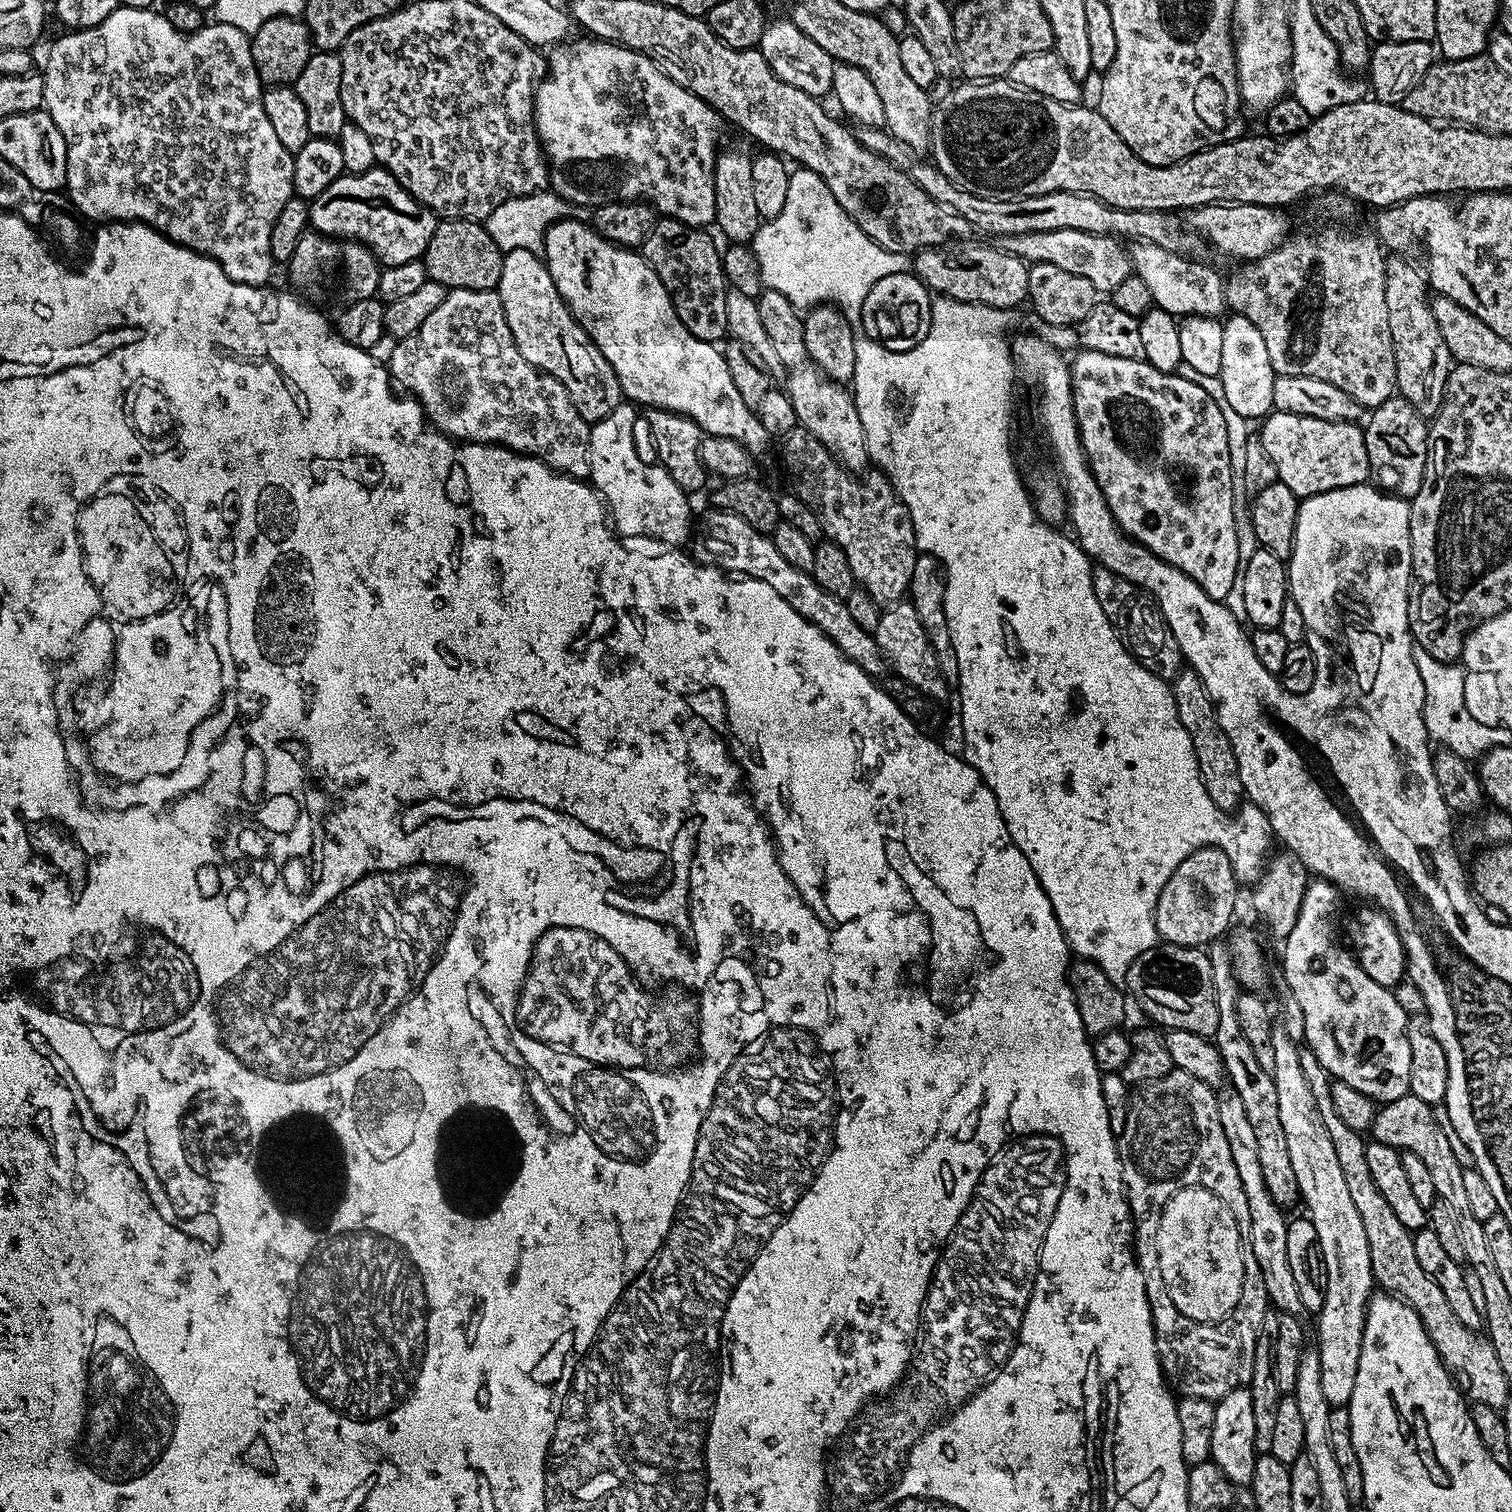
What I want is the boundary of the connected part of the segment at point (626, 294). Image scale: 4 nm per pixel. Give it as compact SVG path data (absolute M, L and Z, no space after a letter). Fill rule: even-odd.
M576 219L560 220L554 226L550 226L550 230L544 239L542 259L548 265L550 278L554 278L554 286L558 290L558 294L566 302L570 314L583 326L586 334L598 346L598 350L602 350L602 358L606 358L606 362L610 362L610 366L620 383L621 393L629 401L635 402L644 408L665 408L667 412L677 412L683 416L688 416L699 426L701 433L737 440L751 456L760 458L760 455L768 448L770 437L767 430L762 426L762 422L756 416L755 411L748 408L746 402L742 402L741 396L738 395L734 381L730 378L730 370L726 370L725 353L723 351L719 352L716 349L719 347L713 341L694 338L694 334L690 334L690 330L686 330L686 326L682 326L682 318L678 318L678 314L670 302L670 294L666 294L666 286L662 286L658 274L654 274L654 270L647 264L639 251L631 248L620 248L618 245L612 244L606 238L602 238L591 223L584 221L583 224L582 221Z

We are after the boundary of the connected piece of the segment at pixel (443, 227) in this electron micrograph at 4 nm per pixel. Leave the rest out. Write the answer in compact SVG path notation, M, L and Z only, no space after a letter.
M440 220L434 230L434 238L430 238L430 246L426 246L422 259L424 269L428 271L428 279L438 282L446 290L465 288L491 292L499 285L502 278L504 253L496 245L494 238L490 238L483 223L474 220Z

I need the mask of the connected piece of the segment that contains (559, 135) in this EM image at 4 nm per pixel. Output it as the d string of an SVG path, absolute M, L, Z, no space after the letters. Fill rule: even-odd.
M583 38L584 40L569 39L567 42L555 45L552 53L546 56L546 73L548 77L541 79L536 84L536 98L532 101L532 114L536 126L536 134L540 137L540 146L548 162L550 173L550 188L557 196L568 201L573 206L579 204L592 204L599 206L609 204L615 200L638 200L647 202L656 209L661 217L677 220L683 224L689 224L695 228L704 228L711 225L716 219L716 207L714 206L714 166L718 155L716 148L716 131L722 125L721 117L716 109L698 98L690 90L678 86L674 78L662 74L662 70L646 54L630 50L624 44L617 44L611 40L598 40L595 38Z

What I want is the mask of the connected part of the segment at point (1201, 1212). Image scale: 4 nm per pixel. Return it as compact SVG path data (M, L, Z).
M1200 1187L1180 1188L1161 1207L1155 1251L1159 1258L1159 1269L1162 1270L1163 1284L1171 1296L1175 1310L1192 1321L1213 1324L1235 1311L1244 1277L1246 1254L1242 1250L1244 1251L1244 1244L1240 1239L1235 1212L1212 1191Z

